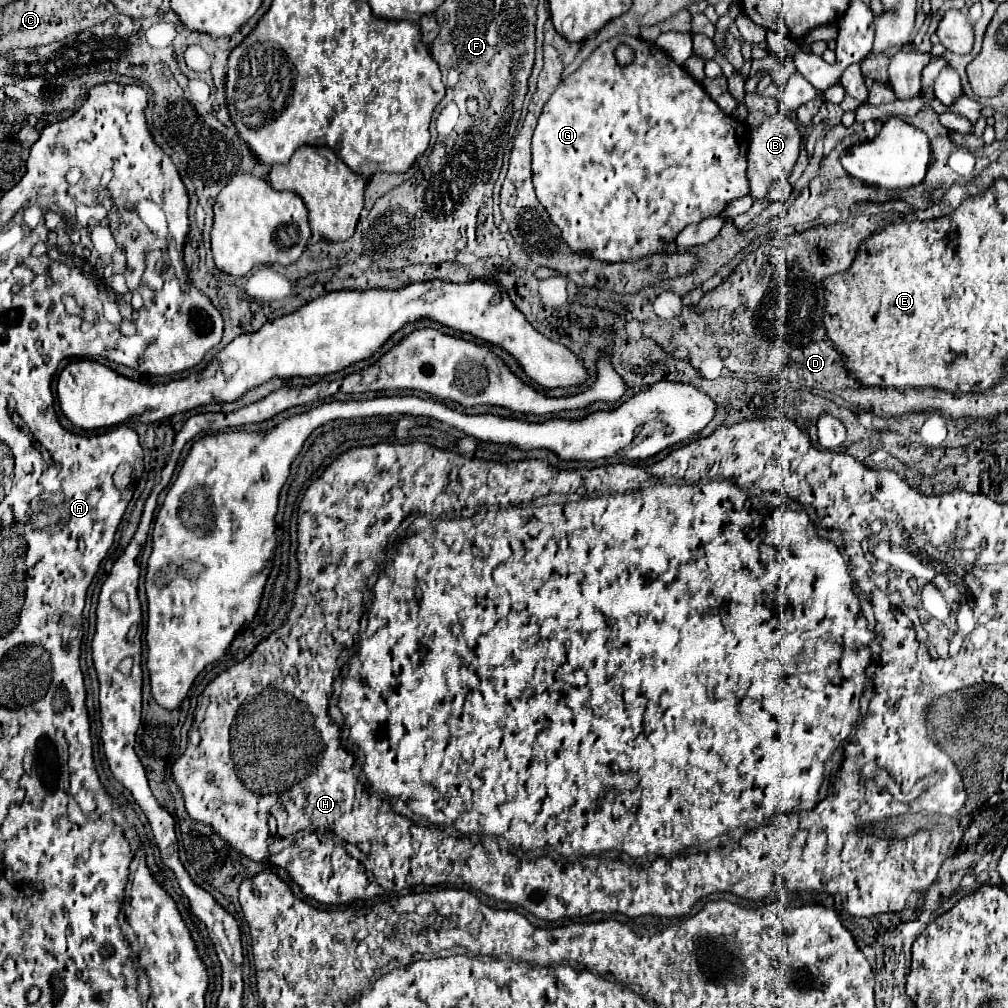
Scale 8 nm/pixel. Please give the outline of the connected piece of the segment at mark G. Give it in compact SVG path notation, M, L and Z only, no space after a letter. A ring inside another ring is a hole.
M627 35L616 36L610 41L600 45L593 53L572 73L568 75L560 87L550 95L550 99L544 105L544 111L538 119L538 125L534 129L532 137L532 183L538 201L548 211L550 219L556 227L562 231L562 239L574 253L582 253L586 257L594 257L600 261L638 261L646 257L646 253L664 253L666 245L678 237L678 233L690 225L700 223L706 217L720 215L724 207L750 193L750 181L746 177L746 165L748 165L748 145L750 145L750 131L742 123L738 125L736 119L732 119L728 113L724 113L706 93L702 83L698 83L684 65L678 65L664 49L656 49L654 45L640 41L640 37ZM620 43L629 45L635 52L634 63L622 67L618 65L614 52Z

